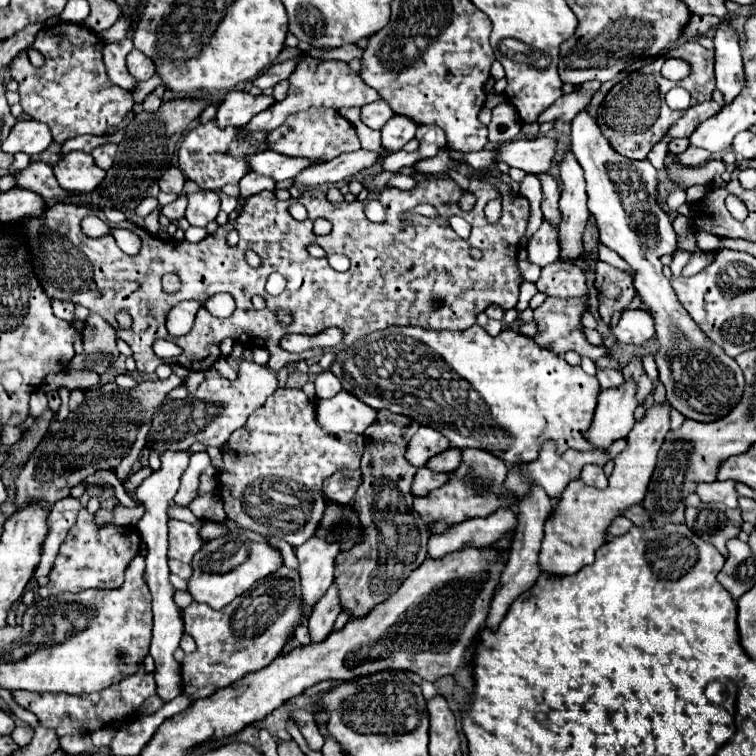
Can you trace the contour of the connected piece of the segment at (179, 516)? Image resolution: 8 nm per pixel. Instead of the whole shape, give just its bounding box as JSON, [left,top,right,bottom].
[168,505,207,523]

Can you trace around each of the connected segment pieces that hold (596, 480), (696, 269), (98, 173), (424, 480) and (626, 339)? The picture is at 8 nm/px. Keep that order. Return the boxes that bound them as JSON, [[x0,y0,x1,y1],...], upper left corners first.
[[580,466,608,488],[682,250,717,277],[52,150,104,192],[412,466,450,496],[610,310,654,344]]

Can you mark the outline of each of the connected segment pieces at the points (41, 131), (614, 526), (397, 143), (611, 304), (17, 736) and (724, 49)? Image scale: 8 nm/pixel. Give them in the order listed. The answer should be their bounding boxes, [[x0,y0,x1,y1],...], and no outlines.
[[2,118,52,156],[608,516,634,540],[380,116,418,152],[594,260,636,324],[12,726,34,746],[714,24,745,104]]

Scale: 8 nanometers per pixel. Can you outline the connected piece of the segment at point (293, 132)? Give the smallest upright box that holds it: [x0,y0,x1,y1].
[268,108,360,164]

